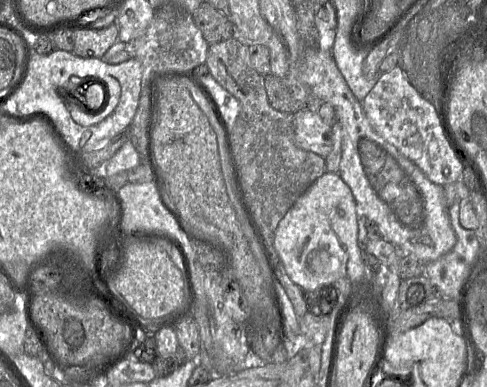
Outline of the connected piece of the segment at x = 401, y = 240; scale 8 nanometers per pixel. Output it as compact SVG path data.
M307 48L300 79L321 102L331 104L342 127L342 155L339 174L349 186L359 216L373 221L382 238L403 254L415 255L425 263L449 252L456 243L443 186L431 182L408 158L373 128L359 101L339 71L330 50Z

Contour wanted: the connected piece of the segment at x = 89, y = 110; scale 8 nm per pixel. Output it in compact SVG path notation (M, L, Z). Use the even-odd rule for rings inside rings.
M72 76L58 93L64 98L73 120L89 127L102 122L116 109L121 85L111 76L101 80Z

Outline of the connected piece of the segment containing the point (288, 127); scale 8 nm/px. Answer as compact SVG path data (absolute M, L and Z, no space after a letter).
M235 37L209 45L206 64L215 80L241 103L235 133L240 176L253 202L258 202L263 221L275 232L298 198L327 169L325 158L295 143L294 114L280 112L269 103L264 76L249 66L248 47Z

